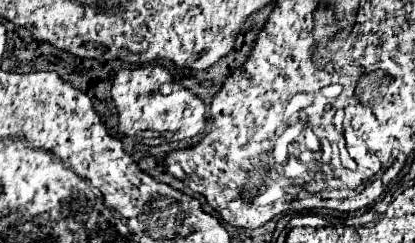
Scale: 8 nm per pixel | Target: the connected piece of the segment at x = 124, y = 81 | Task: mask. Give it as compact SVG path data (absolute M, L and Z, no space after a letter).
M162 65L118 71L112 83L112 99L118 109L118 133L121 136L138 137L142 131L158 131L172 133L173 141L181 141L202 133L206 126L204 101L180 83L176 83L172 73Z

